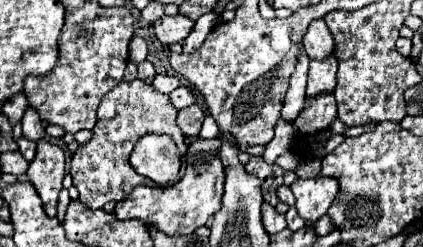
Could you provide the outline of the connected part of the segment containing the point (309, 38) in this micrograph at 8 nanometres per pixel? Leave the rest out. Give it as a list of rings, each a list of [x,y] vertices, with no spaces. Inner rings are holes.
[[[323,18],[313,20],[303,36],[305,52],[311,60],[327,60],[333,54],[333,36]]]

